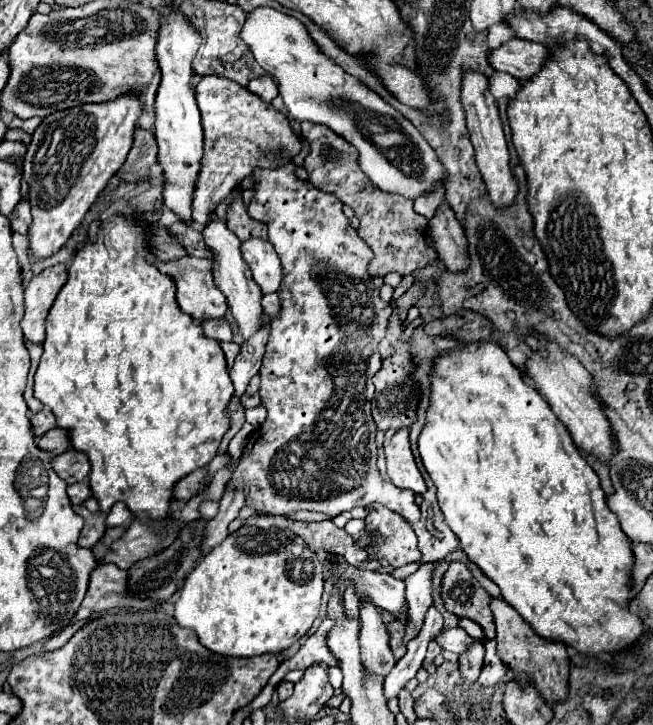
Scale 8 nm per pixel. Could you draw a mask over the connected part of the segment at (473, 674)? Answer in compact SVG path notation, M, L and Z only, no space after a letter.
M476 642L474 650L470 650L470 654L460 656L462 678L468 682L476 682L480 676L480 670L482 670L482 660L484 660L484 646L482 646L482 642Z

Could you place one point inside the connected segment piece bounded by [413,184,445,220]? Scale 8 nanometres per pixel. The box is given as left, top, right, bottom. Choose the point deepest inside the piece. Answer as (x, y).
(426, 205)

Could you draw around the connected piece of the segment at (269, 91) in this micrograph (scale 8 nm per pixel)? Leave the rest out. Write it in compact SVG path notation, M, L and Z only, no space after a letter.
M262 76L262 78L250 80L248 90L254 92L256 96L260 96L264 102L272 102L278 96L278 84L270 76Z

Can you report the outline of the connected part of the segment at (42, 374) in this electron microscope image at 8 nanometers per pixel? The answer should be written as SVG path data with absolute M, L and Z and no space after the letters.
M136 212L132 216L124 214L114 214L110 222L102 223L98 230L96 240L84 242L76 252L74 260L68 268L68 280L58 292L48 318L46 318L46 340L44 340L44 354L40 358L40 366L34 376L34 396L48 406L54 416L56 416L56 426L58 428L68 428L70 430L70 440L76 450L82 450L88 454L92 462L92 472L90 472L90 488L94 498L98 498L100 508L104 512L110 510L110 506L118 500L126 502L126 506L132 510L132 514L138 520L150 522L150 520L160 520L170 516L170 498L172 498L172 484L190 474L196 468L206 466L218 450L218 444L228 430L228 414L226 406L234 394L232 380L226 370L226 358L216 340L208 340L202 332L202 326L194 324L194 318L190 314L184 314L178 308L176 302L176 284L174 278L168 274L162 274L154 266L154 254L152 254L152 244L150 244L150 234L152 226L138 216Z

